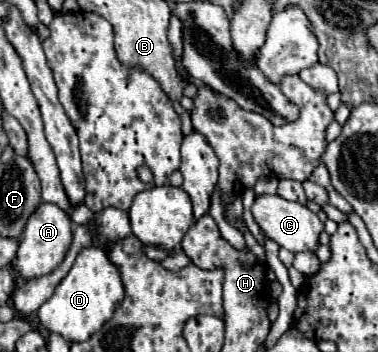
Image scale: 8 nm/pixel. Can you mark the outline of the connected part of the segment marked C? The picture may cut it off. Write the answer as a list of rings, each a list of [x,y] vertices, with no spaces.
[[[257,195],[255,201],[253,201],[253,205],[251,205],[251,213],[253,213],[255,223],[261,227],[261,231],[269,239],[273,239],[279,247],[285,247],[285,249],[289,249],[293,253],[315,251],[317,249],[319,233],[323,229],[323,223],[305,205],[287,201],[287,199],[279,197],[279,195]]]

